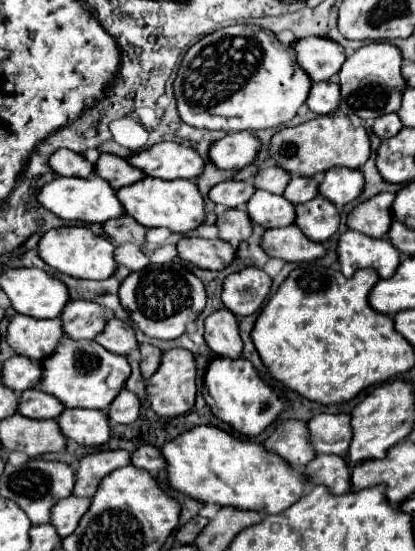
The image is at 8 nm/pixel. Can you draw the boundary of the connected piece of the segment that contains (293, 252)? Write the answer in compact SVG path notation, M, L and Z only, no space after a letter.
M296 225L268 229L262 237L262 249L270 257L280 257L288 263L308 263L326 255L324 245L304 237L304 233L300 233Z

